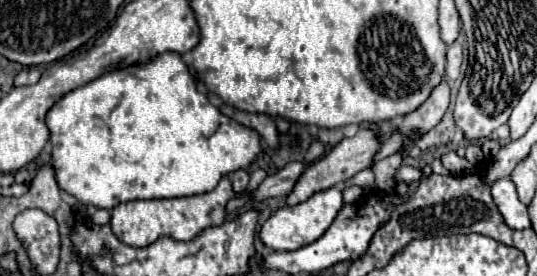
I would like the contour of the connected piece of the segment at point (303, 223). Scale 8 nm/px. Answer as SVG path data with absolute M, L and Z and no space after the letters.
M331 187L325 191L317 191L313 193L307 201L297 203L293 207L285 205L279 207L259 229L259 239L273 251L293 251L299 249L303 245L309 245L311 241L319 239L327 227L333 223L333 219L337 217L339 209L343 207L343 197L341 197L341 189L339 187Z

